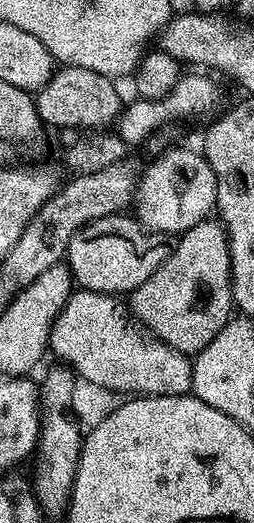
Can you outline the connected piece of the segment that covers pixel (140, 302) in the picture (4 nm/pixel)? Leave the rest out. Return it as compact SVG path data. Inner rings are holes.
M207 218L177 237L170 256L146 281L129 293L133 319L168 346L196 354L232 319L230 238L217 219Z

